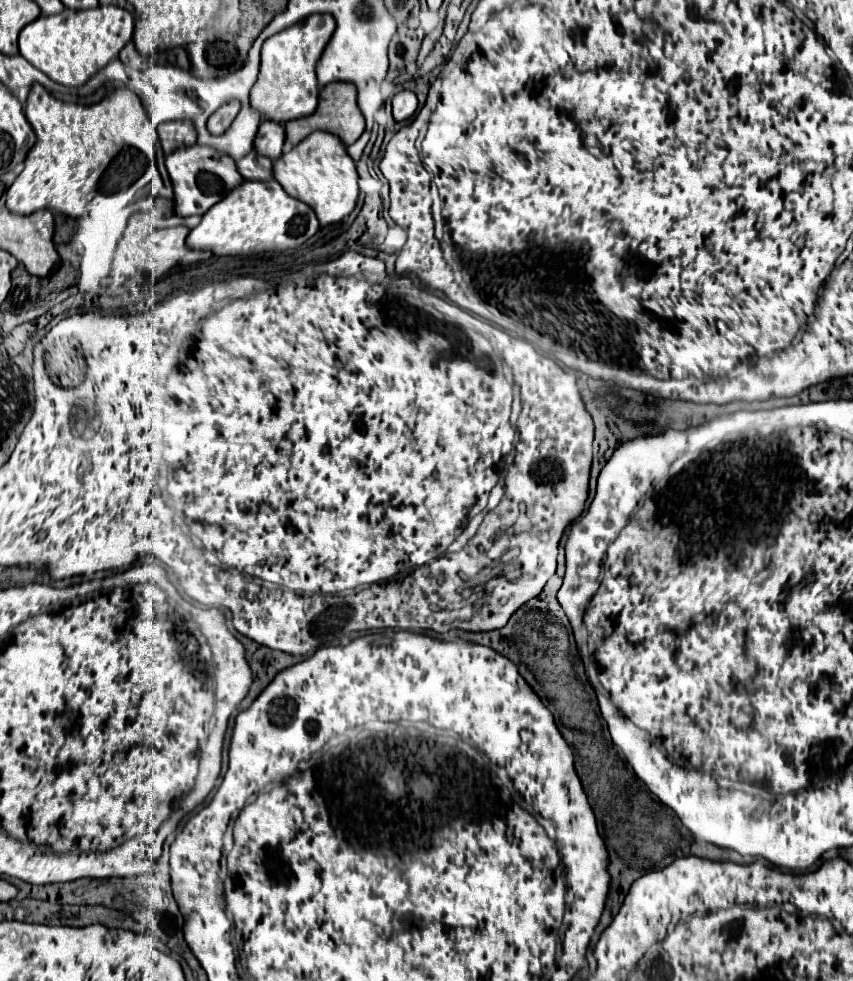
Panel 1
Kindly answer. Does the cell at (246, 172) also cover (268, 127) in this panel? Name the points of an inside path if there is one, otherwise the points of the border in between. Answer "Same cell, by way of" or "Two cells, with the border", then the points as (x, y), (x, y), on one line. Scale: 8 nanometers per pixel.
Two cells, with the border (254, 149), (255, 152), (261, 153), (261, 156), (268, 156), (272, 161), (274, 161)

